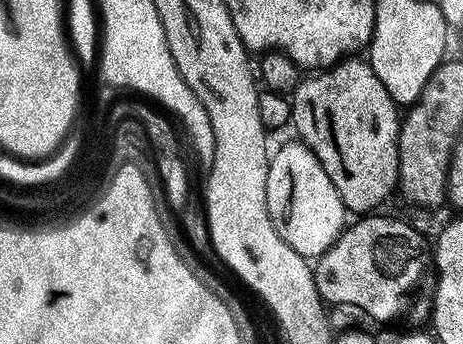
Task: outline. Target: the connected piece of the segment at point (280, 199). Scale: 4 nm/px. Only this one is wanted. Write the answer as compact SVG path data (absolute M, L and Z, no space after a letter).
M301 142L293 143L284 145L271 155L266 191L268 214L280 238L284 238L296 254L317 258L342 235L348 224L348 213L340 202L340 194L336 194L336 186L332 186L332 178L324 174L324 166L320 166L316 154Z

